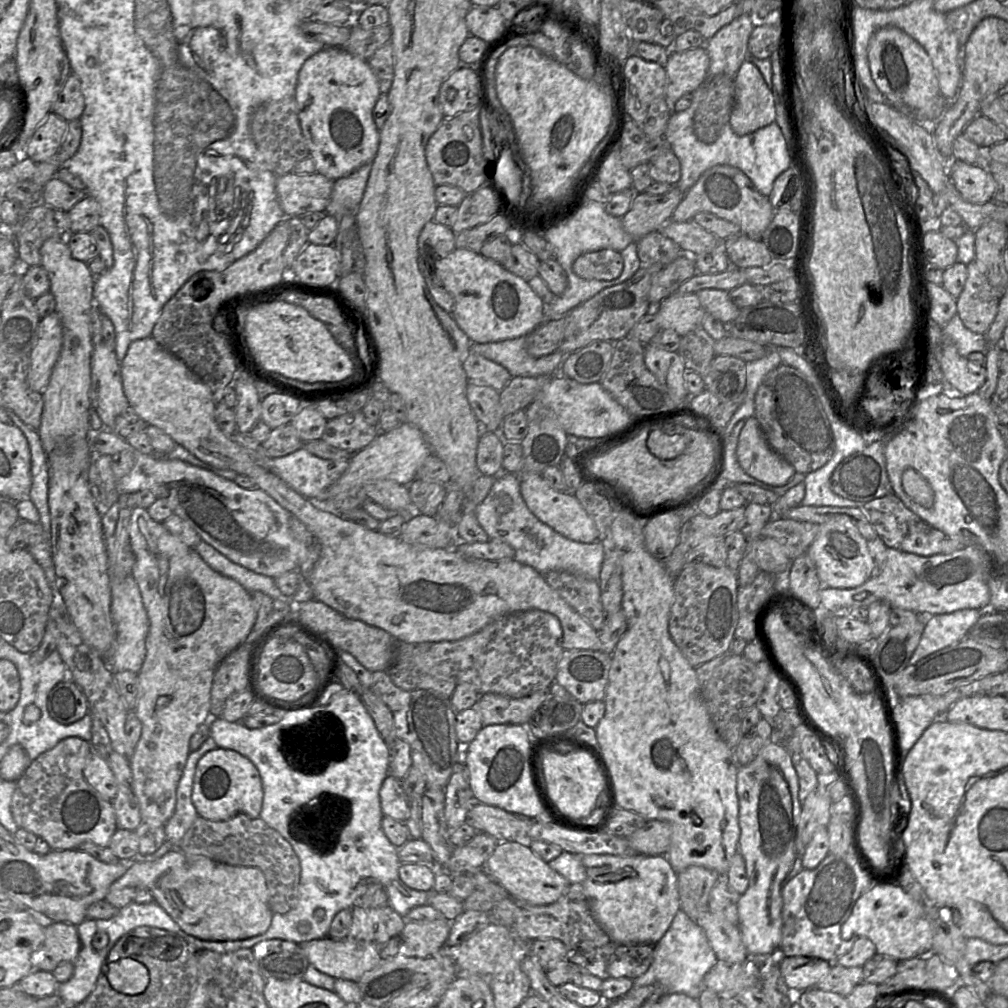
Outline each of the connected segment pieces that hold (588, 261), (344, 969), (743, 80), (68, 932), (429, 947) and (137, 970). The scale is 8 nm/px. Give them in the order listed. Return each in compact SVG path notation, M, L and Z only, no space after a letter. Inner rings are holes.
M612 249L588 252L573 262L572 271L587 280L614 280L623 271L623 258Z
M329 937L298 944L309 964L335 979L358 982L368 971L383 961L373 946L360 946Z
M751 57L742 63L734 82L735 103L729 123L736 134L747 135L776 121L773 91Z
M53 922L44 931L42 947L30 957L33 970L52 972L61 962L73 963L81 948L77 926Z
M446 919L434 921L406 921L401 932L399 955L416 958L438 957L445 946L451 930Z
M122 958L109 965L108 981L120 993L138 995L149 985L149 971L141 962Z

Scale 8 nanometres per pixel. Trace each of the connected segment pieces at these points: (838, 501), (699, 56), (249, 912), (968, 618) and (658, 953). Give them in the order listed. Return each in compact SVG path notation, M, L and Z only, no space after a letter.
M835 446L832 458L823 467L806 474L804 480L805 496L799 506L857 507L863 509L863 503L842 498L835 494L829 486L832 469L836 465L837 452L838 447Z
M705 46L683 52L670 50L664 68L667 74L666 100L672 114L682 96L693 93L706 81L709 64Z
M177 848L154 861L129 862L129 869L112 883L105 900L121 909L134 902L139 889L148 889L153 896L153 902L160 905L184 932L204 941L236 941L259 936L268 930L273 917L261 870L220 863L202 855L186 854Z
M962 609L947 614L917 614L925 618L925 627L919 644L909 660L909 665L915 665L930 654L961 641L978 621L982 611Z
M679 909L666 933L654 946L653 962L643 975L634 980L633 987L660 984L666 990L666 993L685 994L697 1000L703 990L704 975L716 963L716 960L704 931L685 912Z

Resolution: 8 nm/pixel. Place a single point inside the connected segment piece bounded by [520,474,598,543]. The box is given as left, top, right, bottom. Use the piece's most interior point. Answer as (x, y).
(560, 510)

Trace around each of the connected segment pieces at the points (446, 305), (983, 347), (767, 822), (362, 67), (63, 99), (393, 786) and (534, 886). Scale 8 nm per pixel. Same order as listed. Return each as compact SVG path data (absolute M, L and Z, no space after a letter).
M434 220L428 222L418 237L418 267L425 279L435 302L446 312L452 314L454 300L442 286L436 271L436 262L455 250L455 237L451 227Z
M957 314L942 327L942 331L943 335L952 341L958 353L963 357L967 357L972 352L986 354L988 350L985 334L977 334L967 329Z
M769 742L766 744L755 757L755 759L748 765L739 766L737 774L737 796L739 800L739 827L740 837L738 842L738 853L740 853L746 865L746 873L748 878L748 887L746 891L740 895L737 903L738 910L738 928L741 935L741 940L750 956L771 956L779 948L782 938L782 888L783 886L796 874L802 870L801 866L801 854L797 851L797 827L800 819L800 813L802 810L801 803L799 801L799 780L796 770L792 764L792 755L782 746Z
M325 47L303 63L294 99L316 172L335 181L364 164L371 164L380 140L380 130L373 119L373 109L380 94L378 79L367 60L343 47Z
M71 72L62 90L57 96L52 113L67 122L79 120L85 107L85 99L78 76Z
M387 775L380 791L380 806L383 816L389 816L399 822L408 818L407 796L402 788L402 781Z
M500 841L483 864L482 870L511 895L537 906L554 903L570 886L566 878L550 868L548 863L539 858L528 845L516 841Z

